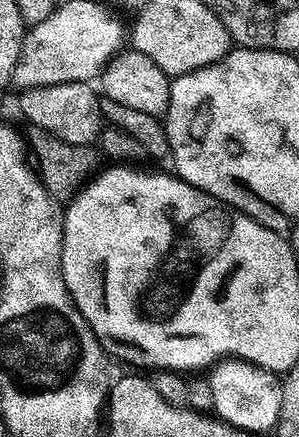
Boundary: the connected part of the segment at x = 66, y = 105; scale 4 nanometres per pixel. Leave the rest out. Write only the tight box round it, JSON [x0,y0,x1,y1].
[20,80,103,145]

